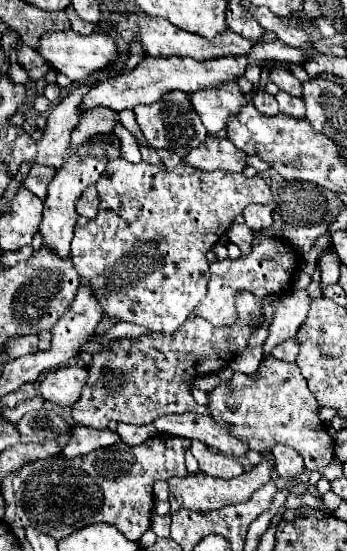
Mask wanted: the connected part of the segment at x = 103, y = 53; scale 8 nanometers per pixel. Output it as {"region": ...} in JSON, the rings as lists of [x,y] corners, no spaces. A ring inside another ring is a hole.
{"region":[[[54,31],[54,33],[46,33],[40,37],[40,45],[36,47],[36,53],[40,53],[56,71],[64,73],[72,81],[82,81],[90,73],[110,65],[116,59],[118,47],[112,35],[86,35],[84,37],[74,31],[64,31],[64,33]]]}

